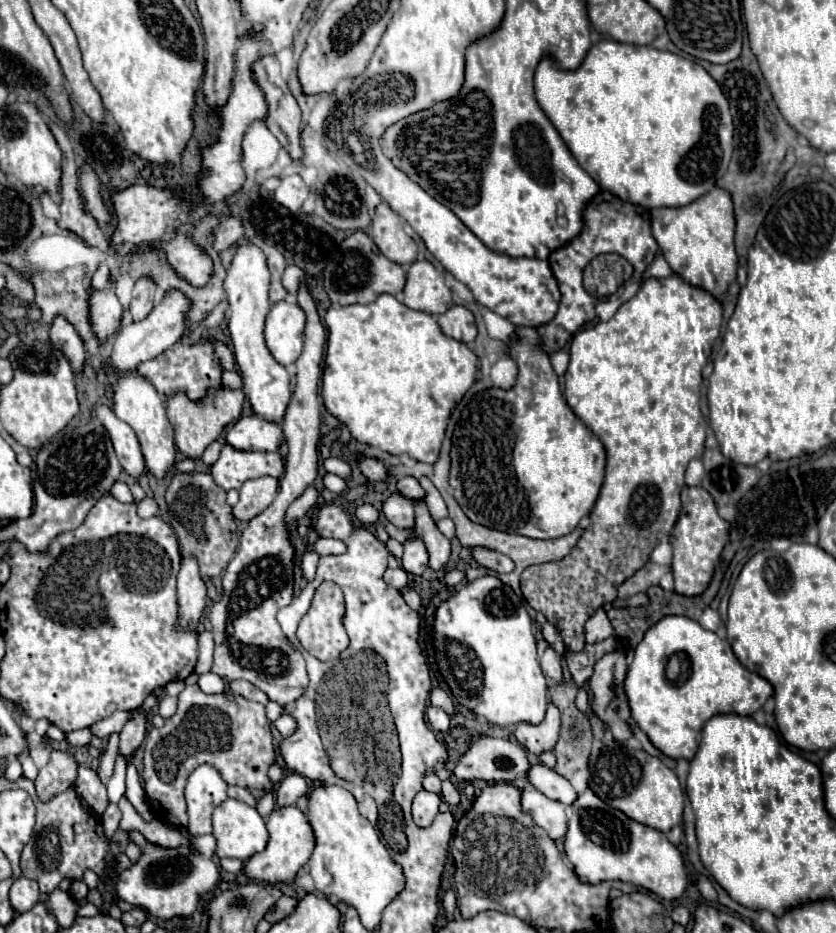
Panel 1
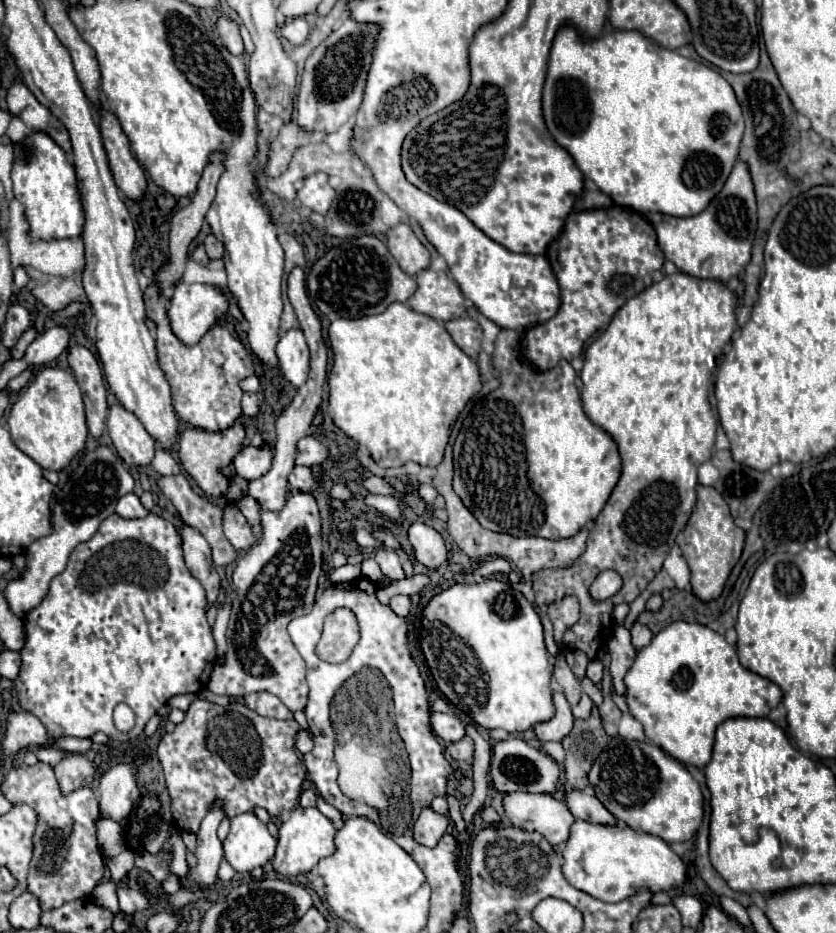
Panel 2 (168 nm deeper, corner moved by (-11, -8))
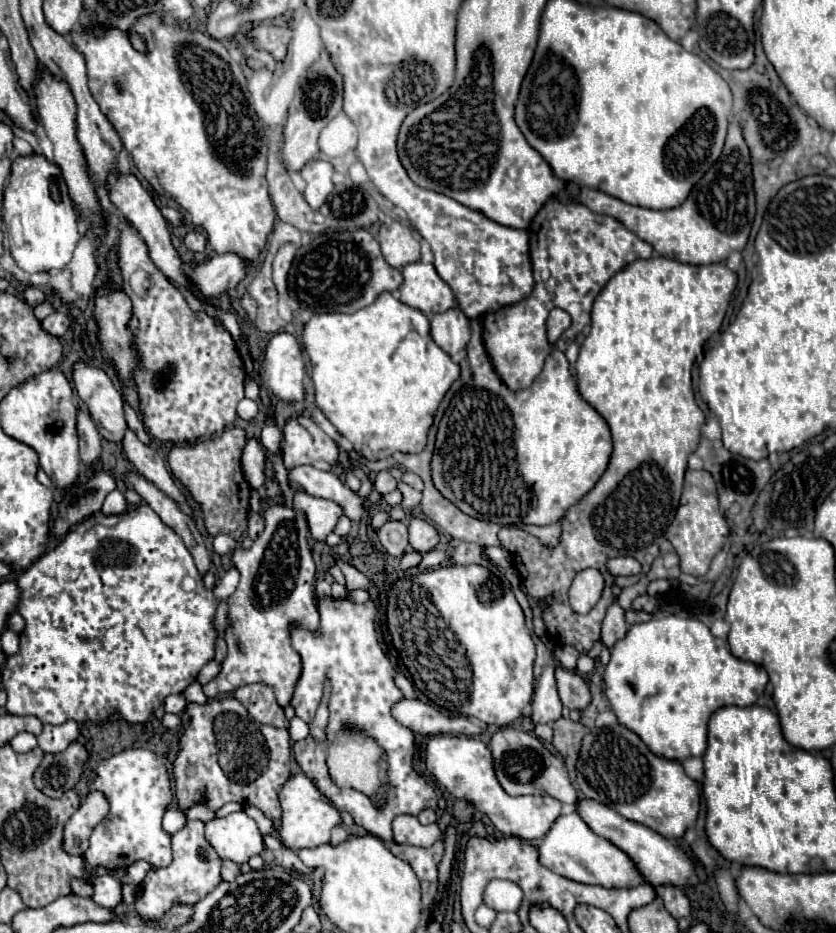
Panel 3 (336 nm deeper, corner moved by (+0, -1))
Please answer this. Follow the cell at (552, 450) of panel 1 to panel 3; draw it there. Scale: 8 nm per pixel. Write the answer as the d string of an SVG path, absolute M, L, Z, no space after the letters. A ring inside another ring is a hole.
M470 320L470 324L472 338L466 350L474 376L470 384L462 386L456 392L440 420L436 450L432 456L434 486L442 492L444 498L448 498L464 514L476 520L496 522L502 526L556 524L564 518L566 510L578 504L578 500L582 500L604 474L612 454L608 424L578 394L564 352L554 348L534 384L530 388L514 392L500 380L490 362L490 356L482 342L480 320Z

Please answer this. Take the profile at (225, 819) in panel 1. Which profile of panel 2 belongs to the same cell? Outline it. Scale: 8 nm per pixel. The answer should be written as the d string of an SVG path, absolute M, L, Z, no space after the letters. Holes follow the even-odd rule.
M253 813L233 817L231 831L223 841L225 859L237 873L247 873L269 863L275 855L275 845L277 841Z

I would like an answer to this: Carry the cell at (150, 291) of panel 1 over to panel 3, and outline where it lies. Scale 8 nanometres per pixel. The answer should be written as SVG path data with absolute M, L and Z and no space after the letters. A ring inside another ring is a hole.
M164 206L164 208L162 208L162 216L166 218L166 222L168 222L168 224L172 224L172 226L182 226L182 220L184 220L184 214L182 214L180 210Z

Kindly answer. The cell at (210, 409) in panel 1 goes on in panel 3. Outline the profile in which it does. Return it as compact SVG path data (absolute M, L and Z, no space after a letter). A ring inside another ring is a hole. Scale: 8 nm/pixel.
M230 428L214 438L198 440L196 444L174 444L168 454L172 474L190 490L192 498L202 506L206 530L212 536L228 534L238 542L246 536L246 514L250 500L250 484L246 482L240 464L244 444L244 430Z

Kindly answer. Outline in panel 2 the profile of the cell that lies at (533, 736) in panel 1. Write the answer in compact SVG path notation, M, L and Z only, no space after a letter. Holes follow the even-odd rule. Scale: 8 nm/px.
M561 691L553 693L553 703L555 703L553 719L535 725L535 733L543 743L545 741L561 741L573 729L575 717L573 717L571 707L569 707L569 703Z

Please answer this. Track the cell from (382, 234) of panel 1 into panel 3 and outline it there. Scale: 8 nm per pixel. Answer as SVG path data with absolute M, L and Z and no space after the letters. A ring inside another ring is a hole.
M396 220L380 226L378 242L384 260L394 268L404 268L406 264L420 260L420 242L412 236L408 226L402 226Z

